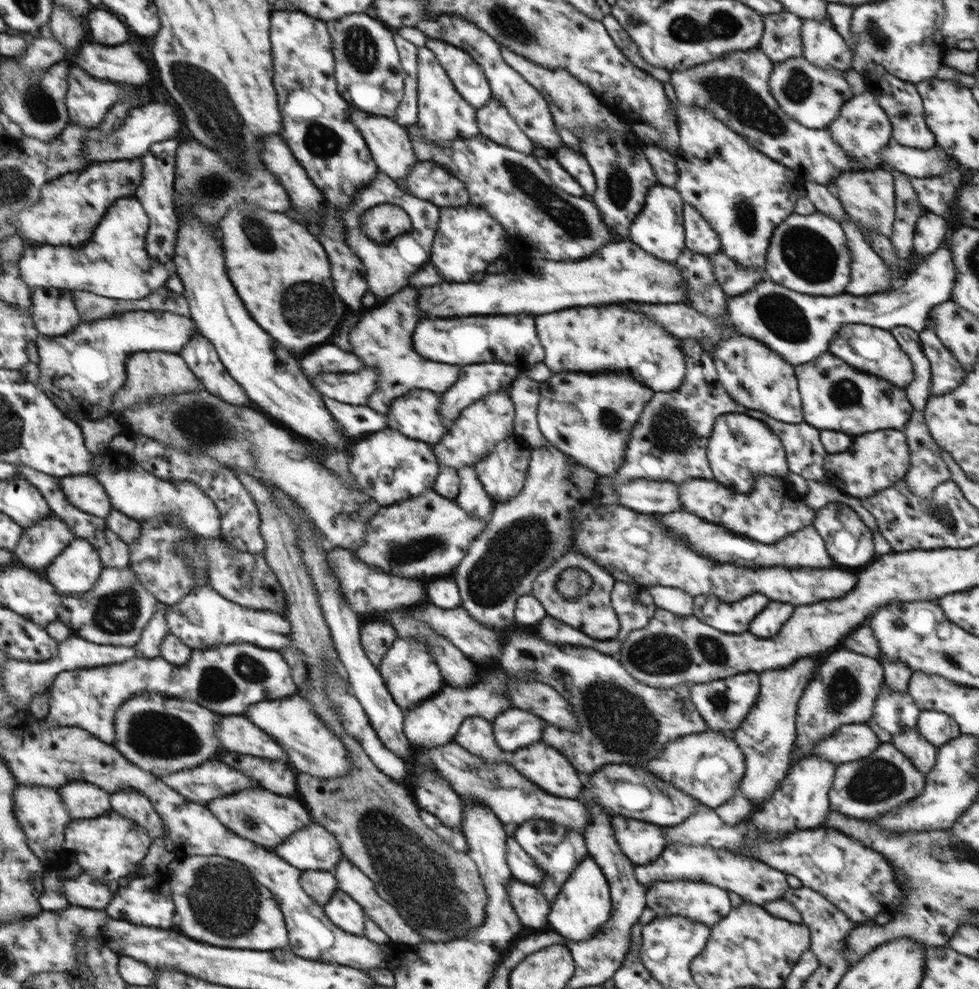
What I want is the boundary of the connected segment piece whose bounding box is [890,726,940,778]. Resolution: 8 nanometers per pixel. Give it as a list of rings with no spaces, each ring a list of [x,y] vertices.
[[[917,726],[914,731],[893,734],[890,742],[905,753],[916,767],[925,774],[926,778],[934,770],[940,748],[933,745],[925,736],[922,736]]]

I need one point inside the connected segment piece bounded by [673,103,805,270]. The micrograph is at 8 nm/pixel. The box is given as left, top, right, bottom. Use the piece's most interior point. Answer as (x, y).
(744, 194)

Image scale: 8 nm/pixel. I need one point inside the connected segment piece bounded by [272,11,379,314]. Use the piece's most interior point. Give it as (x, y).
(318, 127)

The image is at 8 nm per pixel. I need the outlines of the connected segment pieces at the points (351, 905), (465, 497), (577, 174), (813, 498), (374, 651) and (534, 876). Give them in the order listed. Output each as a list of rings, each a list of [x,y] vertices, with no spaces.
[[[341,888],[334,895],[334,899],[325,910],[329,914],[330,919],[348,933],[355,936],[364,937],[365,934],[365,910],[358,902],[353,900],[349,894],[346,894]]]
[[[464,466],[464,468],[457,470],[457,473],[461,477],[460,494],[455,499],[457,504],[478,518],[489,518],[496,504],[486,494],[474,467]]]
[[[568,145],[552,151],[552,156],[565,167],[566,172],[570,173],[585,189],[586,194],[593,195],[597,190],[596,176],[592,176],[592,166],[582,152],[574,151]]]
[[[808,480],[807,504],[814,510],[820,510],[830,503],[841,503],[850,506],[859,516],[860,519],[873,532],[879,532],[879,526],[871,512],[868,512],[860,503],[859,499],[848,495],[834,487],[830,488],[828,484],[824,484],[815,480]]]
[[[379,619],[363,622],[361,625],[361,645],[371,663],[377,668],[397,637],[397,630],[388,621]]]
[[[513,836],[508,838],[508,863],[512,878],[534,886],[544,882],[545,875],[540,865],[518,844],[517,840],[514,840]]]

